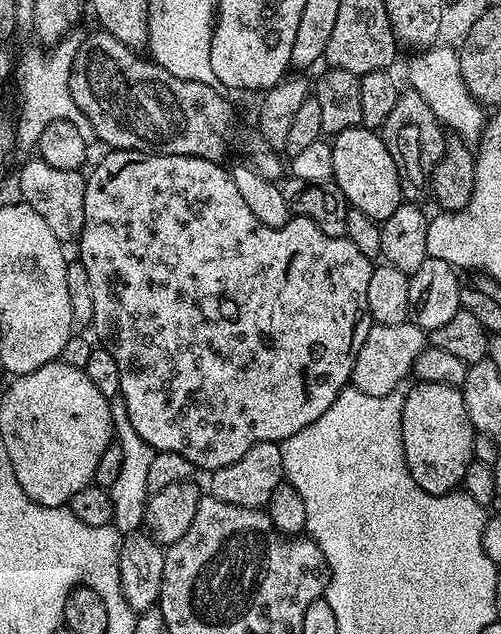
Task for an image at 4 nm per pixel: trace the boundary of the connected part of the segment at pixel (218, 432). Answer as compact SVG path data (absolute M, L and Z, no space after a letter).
M110 149L105 153L107 155L95 165L94 172L89 172L86 175L84 229L76 243L76 248L78 247L77 258L84 265L84 270L88 272L88 282L92 285L92 309L94 310L92 331L98 334L99 341L97 342L103 348L106 348L108 353L115 358L116 365L119 366L120 396L127 405L128 418L133 429L136 429L136 433L153 451L178 453L180 457L184 457L196 469L202 470L203 467L206 473L213 473L219 471L224 465L232 465L232 461L240 461L240 457L244 457L244 453L248 453L248 449L252 449L252 445L257 443L281 444L283 439L292 437L296 433L300 433L300 429L312 425L312 421L316 421L322 416L332 405L332 401L336 401L339 393L345 391L351 382L354 366L356 365L356 355L360 353L360 345L364 345L364 337L368 337L370 332L372 320L368 309L368 280L372 277L375 268L372 260L364 257L364 253L360 253L360 249L356 249L356 245L352 245L352 241L348 241L344 237L340 239L328 237L315 223L307 219L292 217L283 227L264 225L256 217L256 213L252 213L252 209L248 209L244 197L240 197L240 193L236 189L233 174L229 170L225 171L221 167L223 165L221 162L212 159L201 159L200 157L188 157L187 155L156 155L141 151L120 151L117 149Z

